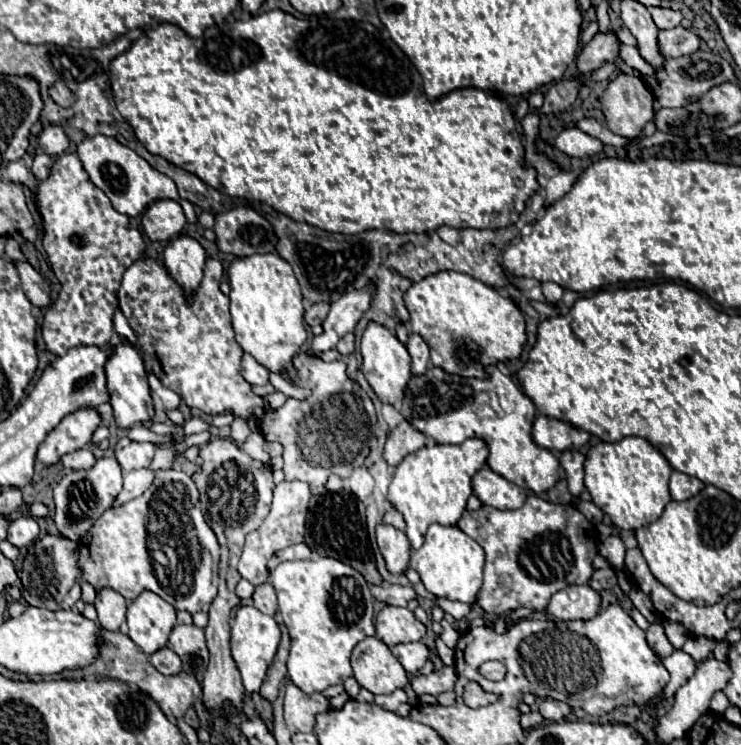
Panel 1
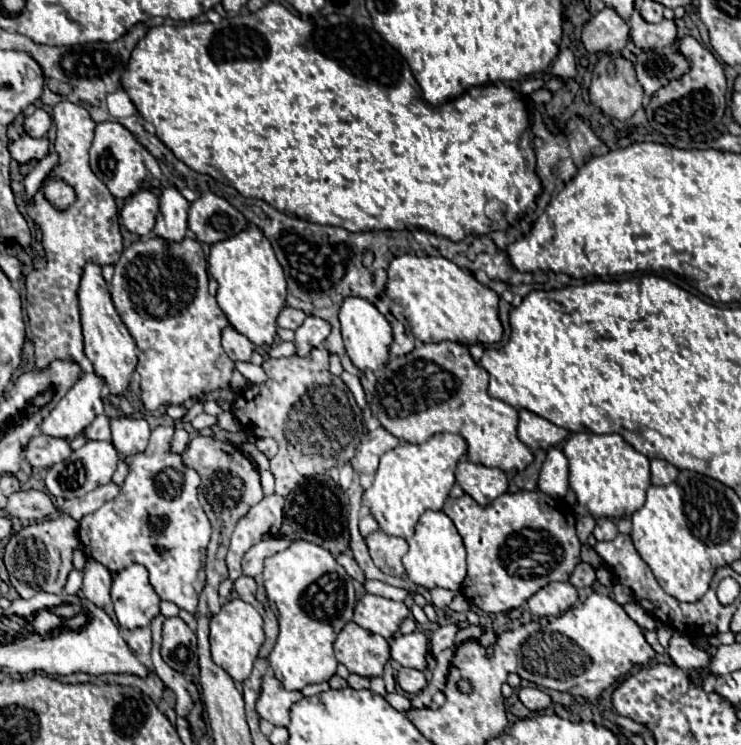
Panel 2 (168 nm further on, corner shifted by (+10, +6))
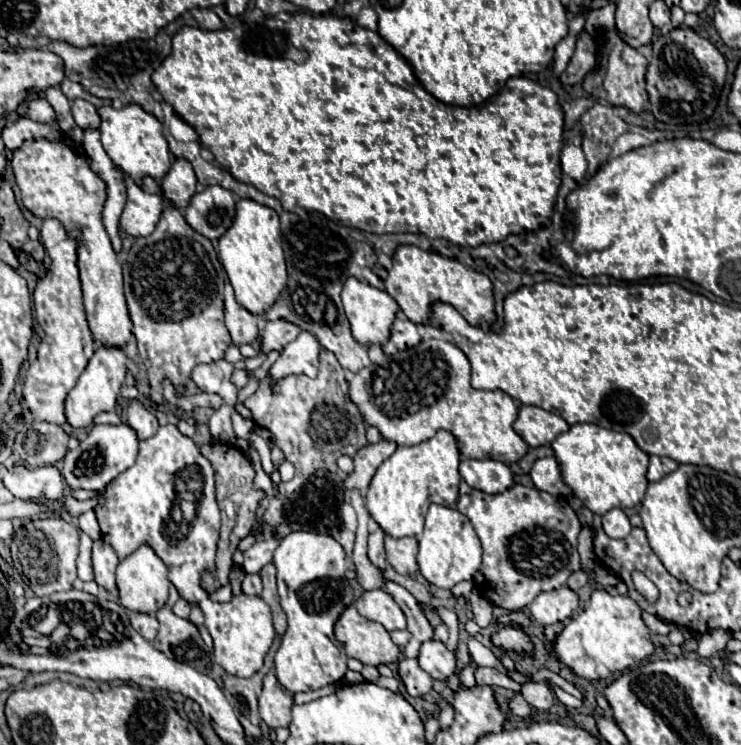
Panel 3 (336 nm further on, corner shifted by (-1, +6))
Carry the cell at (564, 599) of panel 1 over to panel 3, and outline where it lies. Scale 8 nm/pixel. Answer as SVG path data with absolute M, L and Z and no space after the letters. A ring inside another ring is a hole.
M566 585L540 593L530 605L530 617L540 625L554 625L572 615L578 607L578 595Z

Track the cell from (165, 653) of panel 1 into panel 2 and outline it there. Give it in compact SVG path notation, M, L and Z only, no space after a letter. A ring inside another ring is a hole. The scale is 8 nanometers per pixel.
M141 627L141 629L135 629L135 631L127 631L125 633L125 641L141 657L151 653L151 629L149 627Z

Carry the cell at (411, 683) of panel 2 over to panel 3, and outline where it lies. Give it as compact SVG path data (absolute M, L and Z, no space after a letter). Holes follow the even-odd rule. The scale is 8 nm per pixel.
M406 657L400 659L398 673L406 685L406 691L412 697L422 697L432 691L432 677L418 665L416 659L406 659Z

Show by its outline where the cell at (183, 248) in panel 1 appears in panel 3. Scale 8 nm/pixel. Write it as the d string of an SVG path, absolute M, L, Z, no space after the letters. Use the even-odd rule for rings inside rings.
M174 159L168 173L162 177L162 191L172 205L178 209L184 209L190 201L190 197L196 193L196 177L192 171L192 165L186 159Z

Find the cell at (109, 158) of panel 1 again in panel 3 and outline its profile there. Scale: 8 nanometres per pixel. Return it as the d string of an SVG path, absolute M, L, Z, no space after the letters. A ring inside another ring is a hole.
M128 103L120 109L116 109L112 105L102 105L102 107L98 107L98 111L100 111L102 145L108 153L108 157L112 159L112 163L116 163L120 169L124 169L138 185L144 175L162 179L172 165L170 149L168 149L168 143L162 133L162 123L154 115L146 113L136 103Z

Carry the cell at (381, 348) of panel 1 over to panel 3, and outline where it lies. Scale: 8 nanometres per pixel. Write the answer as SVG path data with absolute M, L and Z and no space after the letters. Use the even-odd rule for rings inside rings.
M352 277L352 279L346 279L346 283L342 287L342 303L344 303L344 311L352 325L352 335L356 341L366 343L366 345L372 345L372 343L384 345L388 341L390 325L396 317L398 303L386 291L376 289L370 283Z

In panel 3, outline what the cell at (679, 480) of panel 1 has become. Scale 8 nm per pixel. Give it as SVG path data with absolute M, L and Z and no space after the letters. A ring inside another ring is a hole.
M650 455L650 467L648 467L646 479L648 479L648 481L656 481L656 479L662 479L664 475L672 473L676 467L678 467L678 463L676 463L676 461L672 461L672 459L668 459L668 457Z

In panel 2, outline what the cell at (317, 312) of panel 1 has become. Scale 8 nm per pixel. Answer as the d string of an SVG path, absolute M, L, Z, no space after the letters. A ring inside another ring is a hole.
M285 307L281 313L279 313L279 327L285 327L285 329L297 329L303 321L305 321L305 311L297 311L293 307Z

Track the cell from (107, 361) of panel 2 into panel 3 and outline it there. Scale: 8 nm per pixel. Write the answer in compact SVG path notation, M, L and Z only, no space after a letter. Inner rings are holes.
M64 137L60 141L32 139L22 143L6 165L6 173L20 189L24 207L40 219L58 219L78 243L78 271L82 281L82 299L86 319L96 345L124 347L132 339L132 321L122 291L122 269L110 237L102 223L106 201L106 183L90 167L90 157L72 147Z

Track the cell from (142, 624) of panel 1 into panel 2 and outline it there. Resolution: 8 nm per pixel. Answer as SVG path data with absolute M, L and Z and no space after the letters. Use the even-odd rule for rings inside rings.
M131 565L115 575L111 599L121 629L133 631L137 627L147 627L153 617L159 615L161 599L149 585L147 571L141 565Z

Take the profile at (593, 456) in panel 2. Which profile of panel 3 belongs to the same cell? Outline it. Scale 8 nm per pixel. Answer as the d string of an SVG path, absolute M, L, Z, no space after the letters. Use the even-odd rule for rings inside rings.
M576 423L552 441L552 449L564 483L592 513L604 515L614 507L636 507L642 501L648 487L648 455L628 433L610 431L594 423Z

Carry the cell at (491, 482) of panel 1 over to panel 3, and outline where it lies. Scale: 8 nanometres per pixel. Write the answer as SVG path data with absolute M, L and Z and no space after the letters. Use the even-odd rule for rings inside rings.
M462 459L460 477L484 493L502 493L512 485L512 471L506 463L494 459Z

